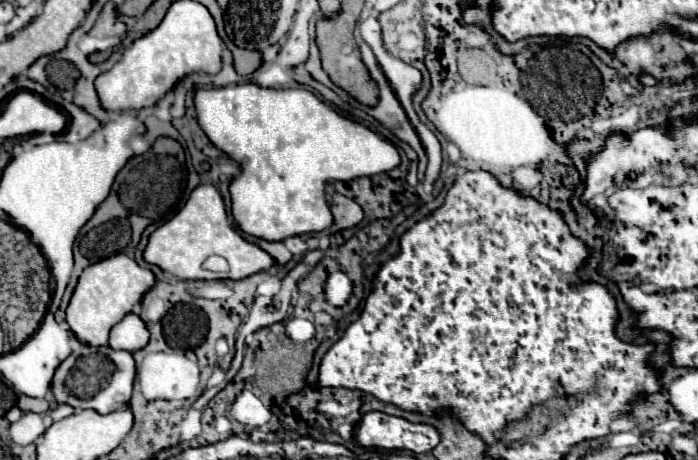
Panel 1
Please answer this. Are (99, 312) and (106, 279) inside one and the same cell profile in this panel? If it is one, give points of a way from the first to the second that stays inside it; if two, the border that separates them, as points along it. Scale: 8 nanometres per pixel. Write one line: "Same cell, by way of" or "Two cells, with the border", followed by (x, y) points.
Same cell, by way of (103, 296)

